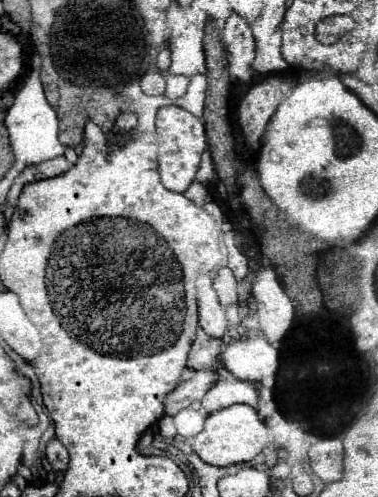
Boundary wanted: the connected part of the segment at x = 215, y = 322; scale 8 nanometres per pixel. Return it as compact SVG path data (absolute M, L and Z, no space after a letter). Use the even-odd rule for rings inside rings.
M201 278L197 284L197 298L199 298L199 324L211 338L225 338L227 336L227 316L225 308L219 304L217 294L211 286L211 278Z

